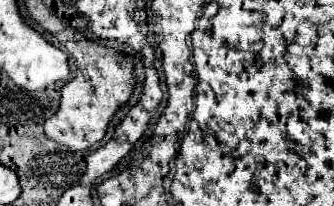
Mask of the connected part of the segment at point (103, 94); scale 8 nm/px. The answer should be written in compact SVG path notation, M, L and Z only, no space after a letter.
M77 35L63 43L77 61L77 73L75 79L61 89L61 103L57 113L53 113L43 125L49 139L69 147L71 151L87 151L103 139L109 119L113 117L115 109L129 99L135 83L131 59L121 55L117 49L87 41L87 37Z

